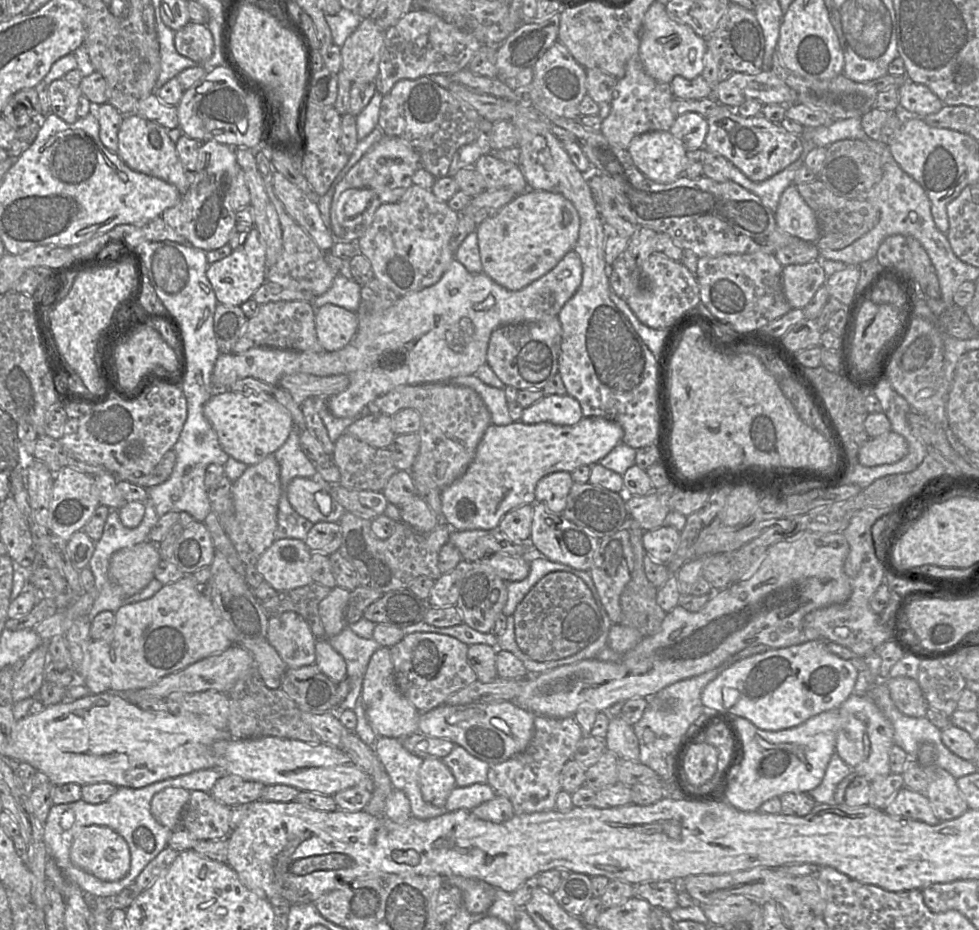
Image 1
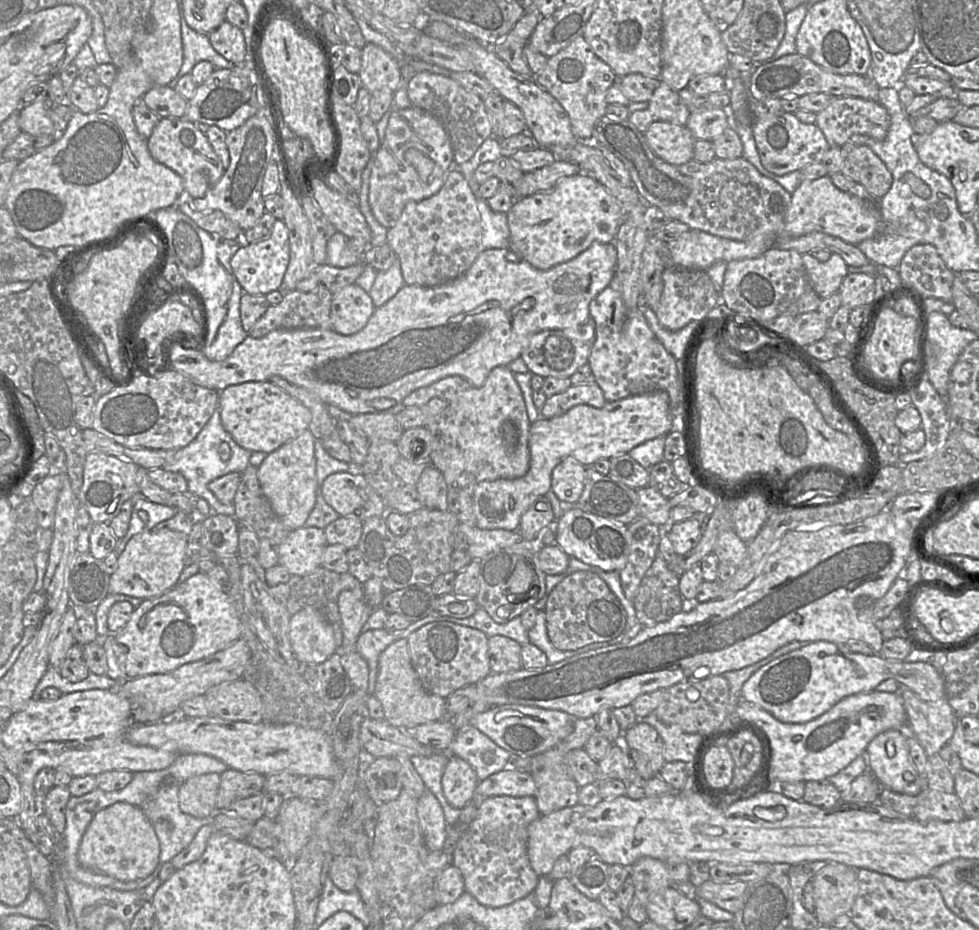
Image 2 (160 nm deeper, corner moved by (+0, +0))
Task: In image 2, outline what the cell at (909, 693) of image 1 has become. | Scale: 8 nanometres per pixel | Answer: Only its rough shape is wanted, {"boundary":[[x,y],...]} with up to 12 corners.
{"boundary":[[814,641],[767,663],[740,697],[806,723],[895,679],[931,705],[943,677],[924,662]]}

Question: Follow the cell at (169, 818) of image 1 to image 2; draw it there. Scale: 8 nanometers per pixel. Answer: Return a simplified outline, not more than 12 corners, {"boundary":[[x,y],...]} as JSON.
{"boundary":[[221,774],[195,776],[179,788],[180,809],[193,817],[216,812]]}

